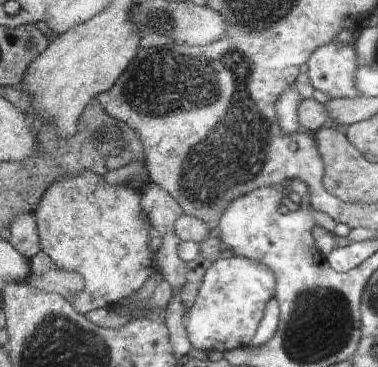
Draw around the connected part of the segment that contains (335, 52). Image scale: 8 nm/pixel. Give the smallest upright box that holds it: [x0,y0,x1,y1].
[305,41,361,99]

